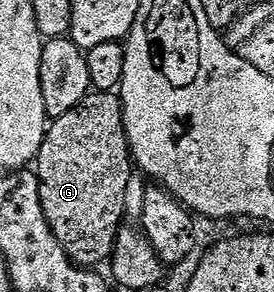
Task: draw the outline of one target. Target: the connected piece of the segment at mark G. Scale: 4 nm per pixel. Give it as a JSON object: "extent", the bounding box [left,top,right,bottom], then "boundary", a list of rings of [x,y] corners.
{"extent":[36,91,132,269],"boundary":[[[89,91],[68,114],[53,117],[47,127],[46,137],[38,151],[36,175],[40,186],[40,206],[44,206],[44,218],[52,226],[52,234],[64,246],[68,258],[79,268],[97,269],[114,255],[118,232],[124,226],[124,194],[132,171],[130,143],[124,126],[122,98],[117,91]]]}

